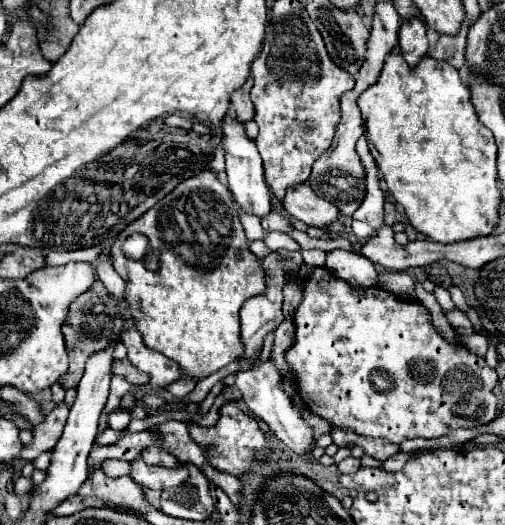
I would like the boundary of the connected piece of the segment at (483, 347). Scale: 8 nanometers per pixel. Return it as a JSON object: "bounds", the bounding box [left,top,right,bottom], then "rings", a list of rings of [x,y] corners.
{"bounds":[462,333,488,355],"rings":[[[476,333],[476,335],[470,335],[470,337],[462,337],[462,343],[472,351],[472,353],[476,353],[476,355],[486,355],[486,351],[488,351],[488,339],[484,337],[484,335],[480,335],[480,333]]]}

